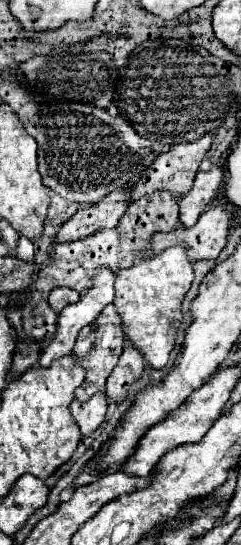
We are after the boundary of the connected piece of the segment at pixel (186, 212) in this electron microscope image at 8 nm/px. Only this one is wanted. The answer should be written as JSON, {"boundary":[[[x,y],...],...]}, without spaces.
{"boundary":[[[212,166],[208,172],[198,172],[194,186],[188,194],[180,198],[180,224],[194,226],[204,208],[214,200],[216,190],[220,188],[224,178],[224,170],[220,166]]]}

